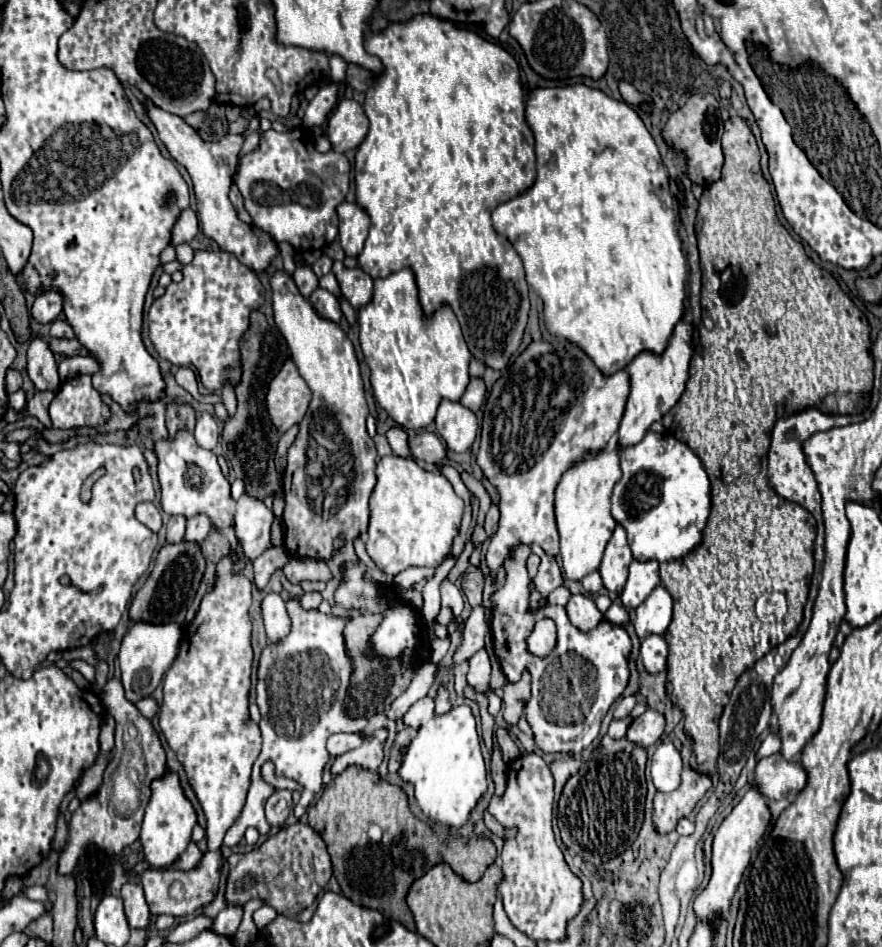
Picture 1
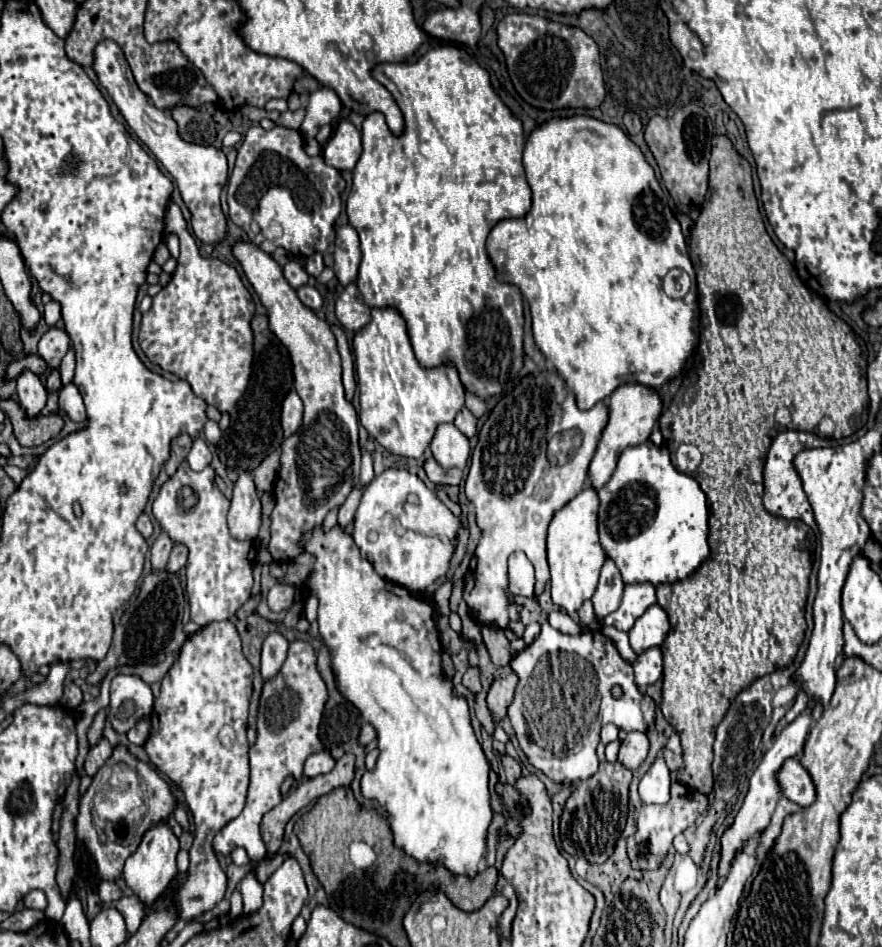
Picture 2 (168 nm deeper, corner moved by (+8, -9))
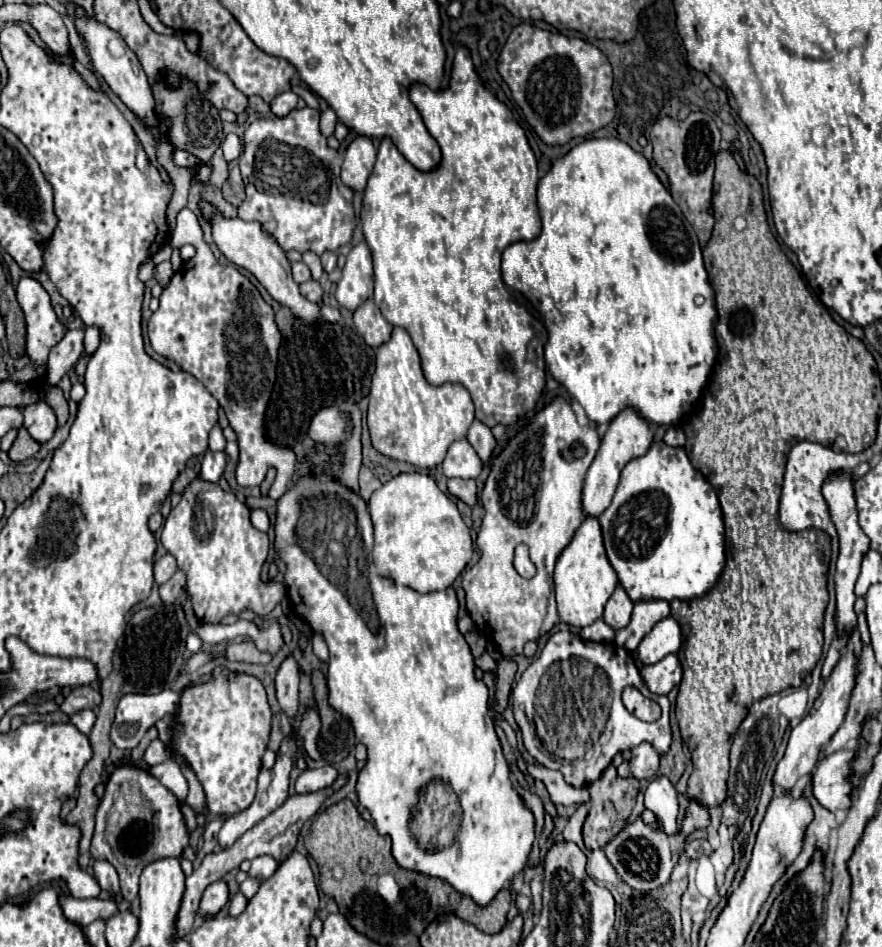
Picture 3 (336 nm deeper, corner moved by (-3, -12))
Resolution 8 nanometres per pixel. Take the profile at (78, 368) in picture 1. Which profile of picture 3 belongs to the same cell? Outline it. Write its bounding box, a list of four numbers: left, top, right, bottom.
[84,327,100,355]

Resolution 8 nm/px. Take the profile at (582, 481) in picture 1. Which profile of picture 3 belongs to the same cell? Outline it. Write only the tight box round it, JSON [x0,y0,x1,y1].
[554,517,618,629]

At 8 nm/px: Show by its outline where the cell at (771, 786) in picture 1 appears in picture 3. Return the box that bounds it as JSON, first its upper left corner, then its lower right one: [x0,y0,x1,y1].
[812,751,854,811]

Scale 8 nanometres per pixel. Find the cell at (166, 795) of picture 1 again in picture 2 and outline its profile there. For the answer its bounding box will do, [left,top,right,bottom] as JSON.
[123,824,179,906]

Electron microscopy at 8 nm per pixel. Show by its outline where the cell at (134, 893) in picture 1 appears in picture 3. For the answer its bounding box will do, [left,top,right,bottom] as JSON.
[94,861,120,897]

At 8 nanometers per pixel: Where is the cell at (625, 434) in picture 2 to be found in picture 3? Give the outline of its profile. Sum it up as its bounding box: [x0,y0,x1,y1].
[582,407,654,515]

